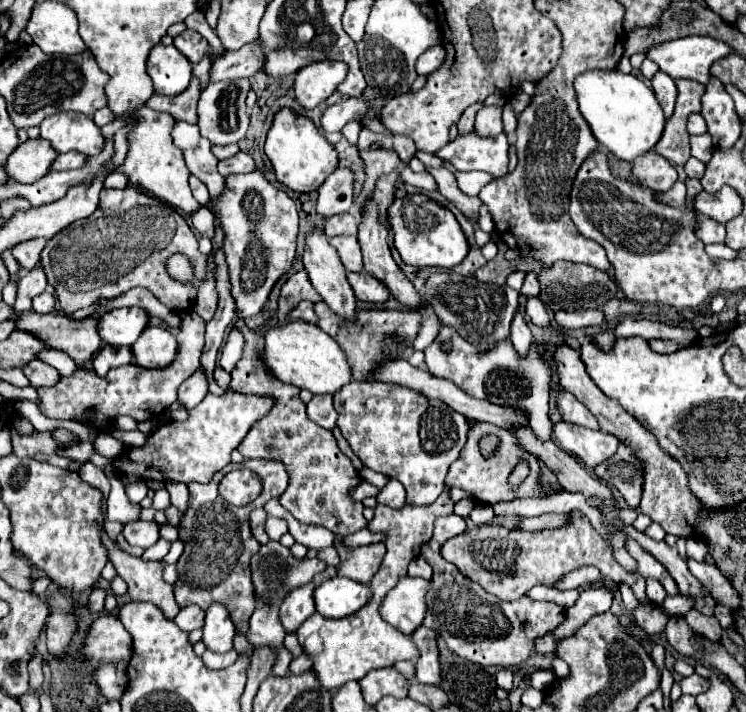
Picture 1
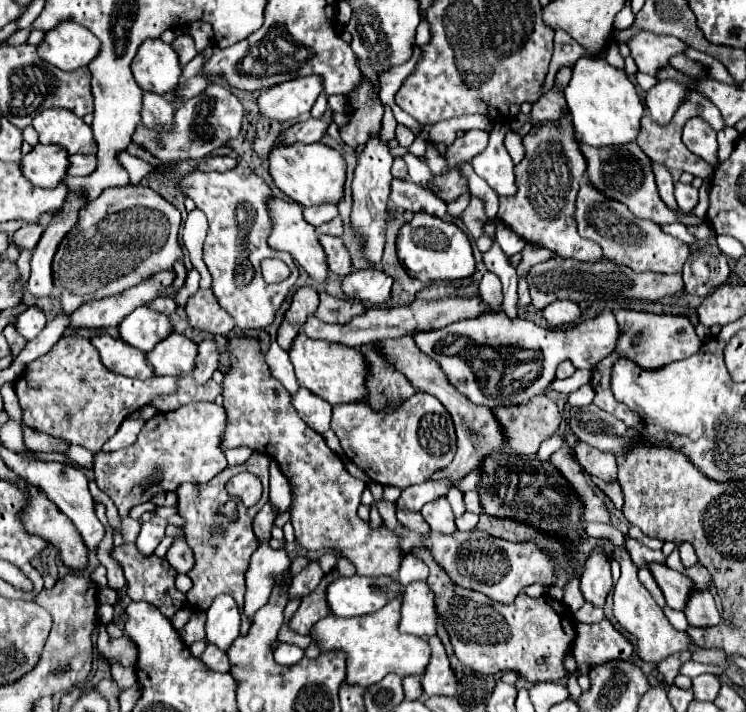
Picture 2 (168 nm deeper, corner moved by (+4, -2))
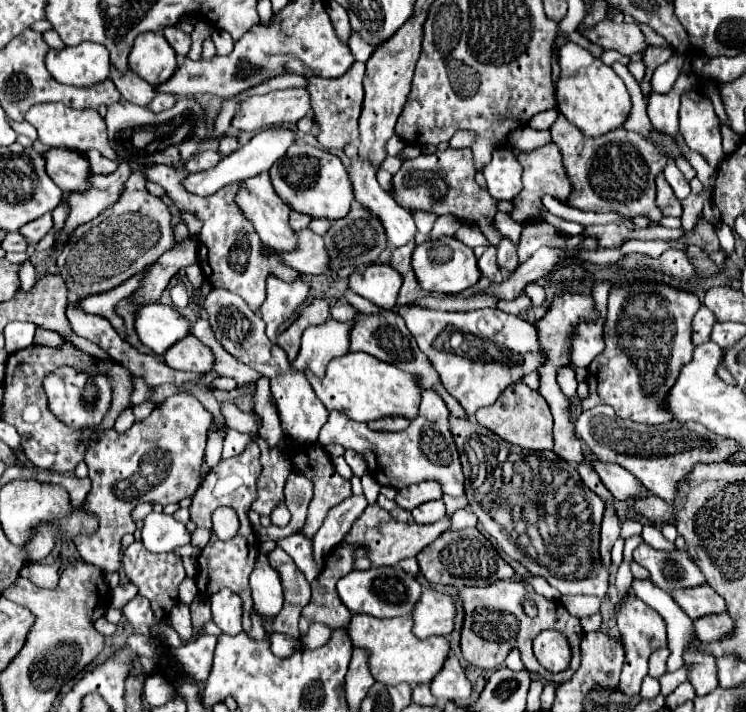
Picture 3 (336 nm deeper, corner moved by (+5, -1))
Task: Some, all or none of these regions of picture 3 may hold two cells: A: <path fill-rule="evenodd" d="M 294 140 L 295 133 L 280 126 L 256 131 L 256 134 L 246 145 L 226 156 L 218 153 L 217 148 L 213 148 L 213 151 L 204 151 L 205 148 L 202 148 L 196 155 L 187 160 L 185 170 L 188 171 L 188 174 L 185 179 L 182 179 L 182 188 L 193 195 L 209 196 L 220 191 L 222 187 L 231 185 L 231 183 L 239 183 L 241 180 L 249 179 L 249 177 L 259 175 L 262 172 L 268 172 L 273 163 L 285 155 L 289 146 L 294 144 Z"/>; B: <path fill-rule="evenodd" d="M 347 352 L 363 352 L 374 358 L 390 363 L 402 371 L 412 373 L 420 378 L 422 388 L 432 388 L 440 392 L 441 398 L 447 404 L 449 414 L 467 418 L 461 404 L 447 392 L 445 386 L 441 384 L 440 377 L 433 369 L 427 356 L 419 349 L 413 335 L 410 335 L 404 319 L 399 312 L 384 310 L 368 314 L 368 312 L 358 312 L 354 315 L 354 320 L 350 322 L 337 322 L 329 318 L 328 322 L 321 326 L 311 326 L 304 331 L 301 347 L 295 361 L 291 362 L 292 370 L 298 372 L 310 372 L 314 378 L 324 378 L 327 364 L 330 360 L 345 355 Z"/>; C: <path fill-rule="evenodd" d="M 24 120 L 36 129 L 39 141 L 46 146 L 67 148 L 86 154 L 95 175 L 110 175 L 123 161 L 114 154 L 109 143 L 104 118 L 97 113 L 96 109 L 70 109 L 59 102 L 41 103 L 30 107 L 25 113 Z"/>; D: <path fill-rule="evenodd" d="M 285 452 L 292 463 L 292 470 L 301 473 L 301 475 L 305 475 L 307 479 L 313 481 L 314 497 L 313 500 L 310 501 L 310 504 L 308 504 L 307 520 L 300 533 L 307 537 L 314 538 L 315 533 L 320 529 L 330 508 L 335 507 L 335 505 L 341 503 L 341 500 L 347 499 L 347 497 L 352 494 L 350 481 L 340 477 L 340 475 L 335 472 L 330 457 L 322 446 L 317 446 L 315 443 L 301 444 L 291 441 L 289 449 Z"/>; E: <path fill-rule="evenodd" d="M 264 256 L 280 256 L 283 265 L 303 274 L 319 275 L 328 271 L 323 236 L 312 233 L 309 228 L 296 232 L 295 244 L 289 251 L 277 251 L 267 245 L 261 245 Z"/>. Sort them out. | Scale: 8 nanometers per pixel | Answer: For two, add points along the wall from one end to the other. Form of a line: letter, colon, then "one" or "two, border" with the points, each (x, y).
A: two, border (222, 156), (207, 170), (188, 173)
B: two, border (354, 320), (349, 326), (348, 351)
C: two, border (85, 153), (91, 148), (95, 148), (104, 156), (119, 162)
D: one
E: one

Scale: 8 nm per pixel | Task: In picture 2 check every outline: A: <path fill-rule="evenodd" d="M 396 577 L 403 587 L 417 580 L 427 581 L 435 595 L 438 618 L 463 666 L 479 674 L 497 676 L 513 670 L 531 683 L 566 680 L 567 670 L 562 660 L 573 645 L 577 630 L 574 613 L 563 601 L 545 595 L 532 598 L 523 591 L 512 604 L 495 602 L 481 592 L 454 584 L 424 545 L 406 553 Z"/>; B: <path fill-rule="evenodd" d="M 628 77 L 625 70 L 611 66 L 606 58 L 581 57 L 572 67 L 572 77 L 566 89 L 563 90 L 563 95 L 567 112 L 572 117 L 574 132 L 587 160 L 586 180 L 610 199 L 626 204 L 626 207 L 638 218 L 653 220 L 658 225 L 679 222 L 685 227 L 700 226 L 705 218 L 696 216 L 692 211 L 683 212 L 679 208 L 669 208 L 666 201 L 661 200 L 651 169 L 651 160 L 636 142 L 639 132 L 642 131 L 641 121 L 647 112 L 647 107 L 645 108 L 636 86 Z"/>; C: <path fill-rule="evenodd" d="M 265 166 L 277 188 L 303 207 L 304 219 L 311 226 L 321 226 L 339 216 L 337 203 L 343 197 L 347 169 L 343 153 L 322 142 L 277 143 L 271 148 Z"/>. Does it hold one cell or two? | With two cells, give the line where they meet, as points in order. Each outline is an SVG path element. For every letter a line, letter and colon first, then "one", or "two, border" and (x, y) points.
A: two, border (410, 553), (415, 555), (428, 568), (427, 580)
B: two, border (635, 142), (624, 143), (620, 146), (594, 146), (583, 142), (580, 143)
C: two, border (336, 203), (325, 202), (310, 205), (303, 209)

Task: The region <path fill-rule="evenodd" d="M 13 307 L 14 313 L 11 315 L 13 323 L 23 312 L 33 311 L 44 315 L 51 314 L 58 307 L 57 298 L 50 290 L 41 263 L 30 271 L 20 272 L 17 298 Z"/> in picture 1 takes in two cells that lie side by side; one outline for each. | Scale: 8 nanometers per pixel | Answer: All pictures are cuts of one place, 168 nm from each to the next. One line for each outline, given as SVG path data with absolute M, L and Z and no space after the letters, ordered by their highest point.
M41 263L30 271L20 272L17 298L13 304L14 313L11 315L11 321L15 323L19 319L18 315L33 311L32 300L47 290L50 290L50 287Z
M47 290L32 300L33 312L37 314L51 314L51 312L57 307L57 298L52 290Z

